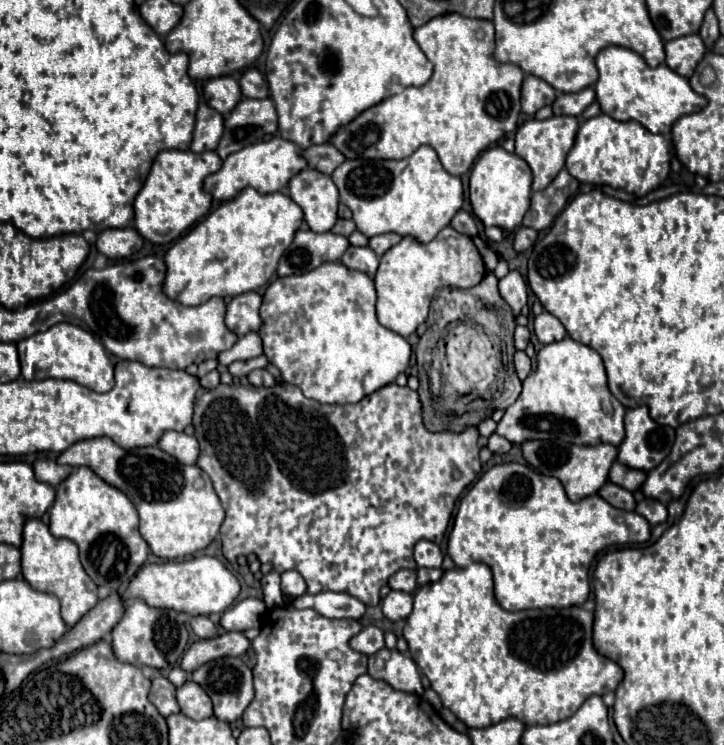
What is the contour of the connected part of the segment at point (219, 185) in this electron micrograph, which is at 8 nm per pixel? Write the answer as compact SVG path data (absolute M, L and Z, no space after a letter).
M274 136L272 140L256 142L256 144L242 148L240 152L230 154L224 160L222 168L206 178L204 190L208 194L212 194L212 198L218 202L234 200L238 196L238 192L242 192L248 186L252 186L260 194L272 194L272 192L280 192L282 188L286 188L290 178L296 176L298 172L302 172L306 166L308 166L308 162L302 156L300 146L296 146L290 140L284 140L282 136Z

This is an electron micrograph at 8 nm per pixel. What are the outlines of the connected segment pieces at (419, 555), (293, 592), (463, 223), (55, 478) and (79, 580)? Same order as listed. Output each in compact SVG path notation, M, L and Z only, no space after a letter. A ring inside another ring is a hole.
M420 540L414 548L414 560L420 568L440 568L442 566L442 552L434 542Z
M284 572L282 574L282 592L290 598L298 598L306 594L306 580L298 572Z
M460 210L460 212L454 216L450 226L454 228L456 232L464 234L464 236L470 236L470 238L478 236L478 228L476 228L474 218L472 218L468 212L464 212L464 210Z
M38 460L38 462L34 462L36 478L40 482L50 484L50 486L58 486L70 472L72 472L70 466L60 466L54 460Z
M28 520L24 526L24 542L22 542L22 574L30 582L32 588L40 592L54 594L62 604L62 618L72 628L86 612L90 612L98 602L98 586L92 582L92 578L84 572L80 558L78 558L78 546L72 540L54 538L48 530L48 526L42 520Z

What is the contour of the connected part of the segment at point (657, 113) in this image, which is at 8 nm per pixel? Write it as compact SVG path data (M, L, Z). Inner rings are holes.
M620 46L604 48L596 56L596 68L600 72L600 78L594 90L602 112L616 120L636 120L654 134L670 136L672 124L680 116L700 112L708 104L704 96L696 94L690 88L688 78L676 74L666 64L650 68L640 54L628 48Z

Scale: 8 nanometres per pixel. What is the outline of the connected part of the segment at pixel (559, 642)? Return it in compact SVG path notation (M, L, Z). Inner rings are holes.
M474 562L468 568L446 570L438 582L418 588L414 610L406 618L404 638L410 658L428 676L442 704L466 726L486 728L506 718L518 718L526 726L532 726L566 720L588 696L602 696L618 688L624 672L592 646L592 622L594 614L582 606L506 612L494 598L492 570L482 562Z

